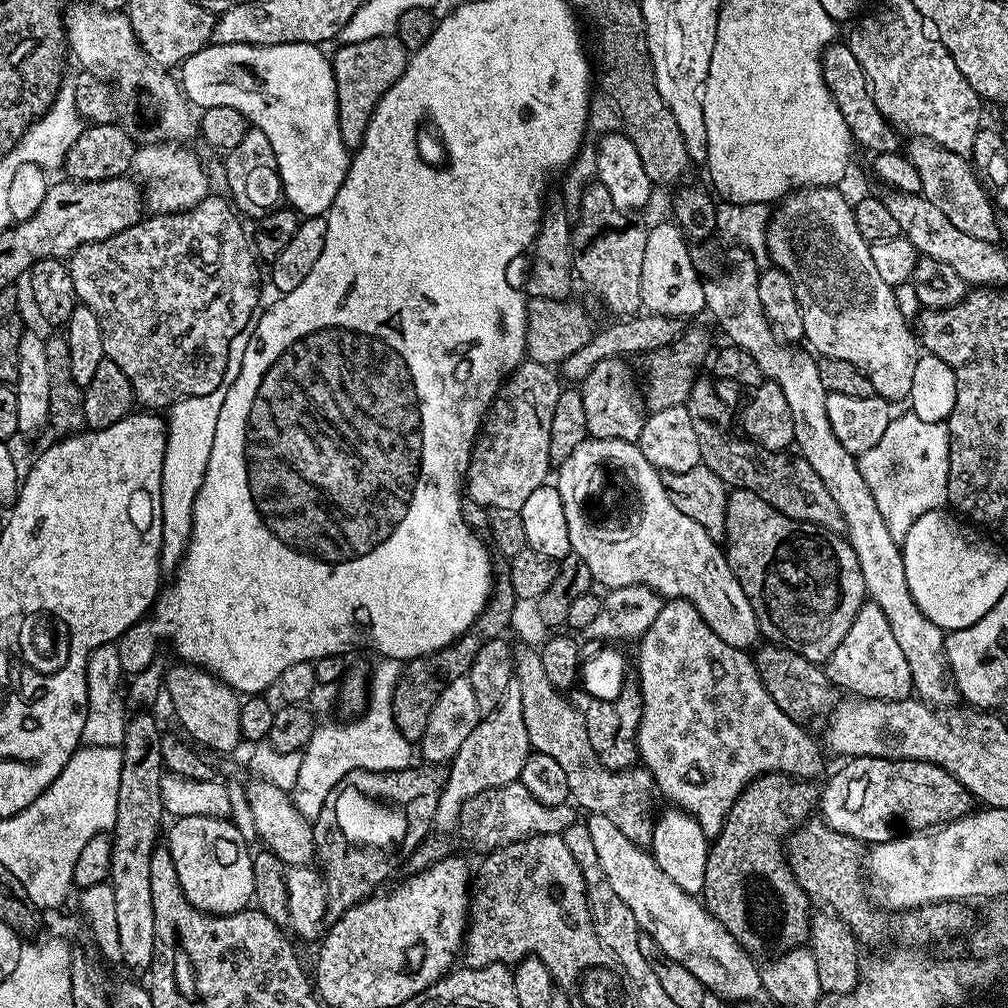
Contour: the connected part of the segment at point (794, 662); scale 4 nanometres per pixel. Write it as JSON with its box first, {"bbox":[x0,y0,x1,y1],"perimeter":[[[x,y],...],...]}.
{"bbox":[755,642,838,726],"perimeter":[[[768,642],[764,646],[765,648],[755,649],[756,669],[770,698],[778,702],[778,710],[785,712],[791,720],[795,720],[801,726],[811,725],[811,720],[816,720],[819,716],[827,717],[838,703],[838,692],[828,681],[823,667],[812,664],[806,658],[802,658],[802,654],[784,648],[781,644]]]}

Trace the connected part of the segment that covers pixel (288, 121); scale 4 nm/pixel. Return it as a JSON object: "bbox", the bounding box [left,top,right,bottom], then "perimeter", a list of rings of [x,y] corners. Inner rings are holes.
{"bbox":[178,42,350,217],"perimeter":[[[212,42],[207,48],[198,50],[198,54],[186,58],[184,63],[179,65],[178,80],[183,87],[184,95],[197,109],[203,110],[210,106],[231,106],[234,110],[238,110],[238,114],[242,114],[248,119],[251,127],[260,128],[262,134],[266,134],[266,138],[270,138],[270,146],[274,146],[274,154],[278,158],[280,181],[284,187],[284,200],[301,217],[324,216],[346,178],[350,159],[350,150],[342,142],[342,134],[338,130],[338,94],[334,82],[334,70],[331,63],[328,62],[324,62],[324,64],[280,64],[280,52],[282,52],[282,48],[279,44],[218,44]]]}

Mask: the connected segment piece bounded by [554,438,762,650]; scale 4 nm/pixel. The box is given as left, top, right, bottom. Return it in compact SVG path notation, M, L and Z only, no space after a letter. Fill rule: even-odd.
M586 439L582 442L582 446L578 446L578 450L574 450L574 454L570 454L570 458L566 458L566 462L562 462L555 469L554 485L562 498L563 513L566 514L567 529L569 530L569 546L571 551L578 558L582 558L582 562L586 562L586 566L590 566L590 574L597 585L605 584L603 587L611 590L613 588L625 588L626 586L640 584L644 588L651 588L653 592L657 592L662 598L667 598L668 600L688 600L698 610L698 614L702 614L702 618L710 626L710 630L714 630L714 634L718 634L718 638L722 638L722 642L726 642L735 648L751 649L757 643L755 640L761 639L759 622L755 618L750 600L743 593L738 578L732 572L732 567L728 565L725 549L712 539L712 535L706 529L698 526L698 522L694 522L694 518L686 518L686 514L682 514L682 510L678 510L678 506L674 506L674 502L670 502L670 494L666 490L661 473L642 454L639 443L631 444L621 440Z

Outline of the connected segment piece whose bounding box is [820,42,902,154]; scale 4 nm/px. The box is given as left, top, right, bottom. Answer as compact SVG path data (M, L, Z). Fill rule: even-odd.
M833 42L829 44L820 56L820 65L822 66L824 84L830 90L838 110L842 113L842 122L846 122L853 141L859 147L861 144L862 147L869 148L872 154L900 152L902 140L900 144L899 139L901 137L896 128L879 112L869 88L868 78L862 70L862 65L857 58L854 58L847 43Z

